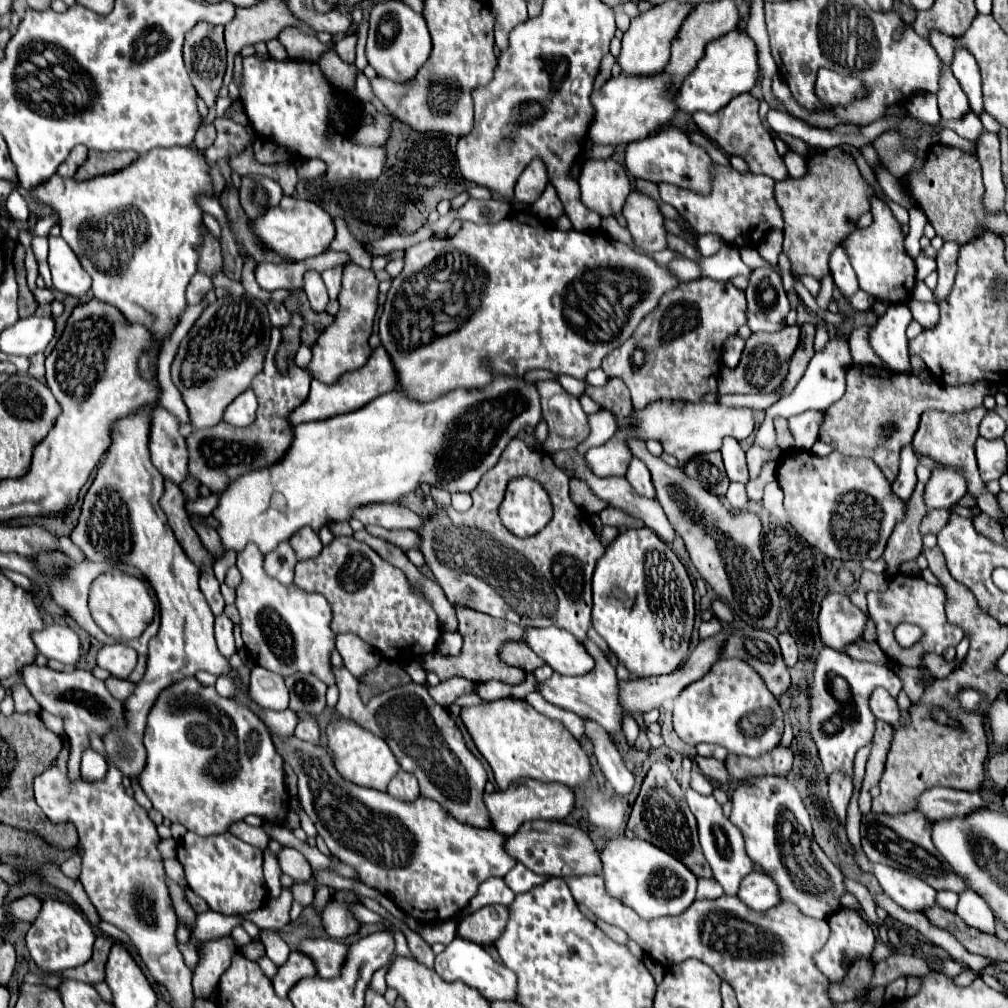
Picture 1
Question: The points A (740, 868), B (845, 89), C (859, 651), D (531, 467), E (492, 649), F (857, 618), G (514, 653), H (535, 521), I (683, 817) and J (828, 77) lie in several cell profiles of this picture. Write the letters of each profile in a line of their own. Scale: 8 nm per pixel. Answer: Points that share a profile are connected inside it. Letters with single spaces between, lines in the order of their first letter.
A
B J
C
D
E
F
G
H
I

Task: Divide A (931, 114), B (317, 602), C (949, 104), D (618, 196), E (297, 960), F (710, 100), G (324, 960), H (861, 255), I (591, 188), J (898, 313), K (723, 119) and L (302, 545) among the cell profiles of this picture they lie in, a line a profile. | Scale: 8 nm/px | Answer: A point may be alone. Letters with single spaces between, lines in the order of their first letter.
A
B
C
D I
E
F
G
H
J
K
L

